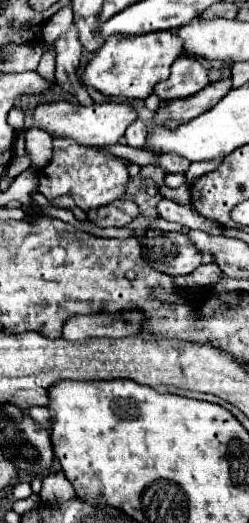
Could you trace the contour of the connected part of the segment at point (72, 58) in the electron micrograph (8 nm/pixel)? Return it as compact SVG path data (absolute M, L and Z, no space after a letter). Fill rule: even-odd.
M72 27L68 33L54 41L56 47L56 81L68 89L68 71L78 71L78 61L82 55L82 43L78 31Z

